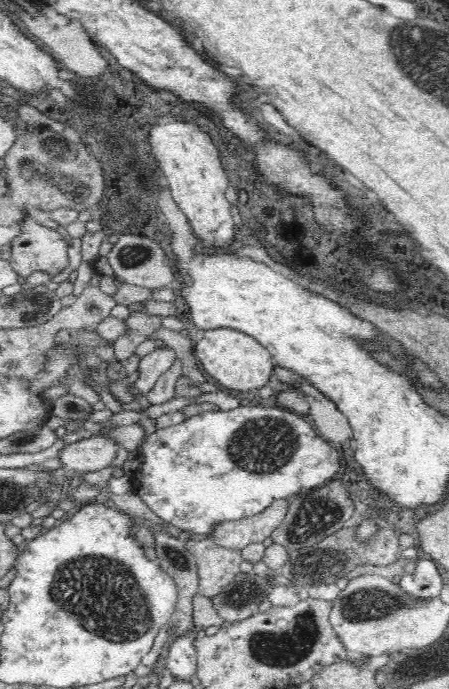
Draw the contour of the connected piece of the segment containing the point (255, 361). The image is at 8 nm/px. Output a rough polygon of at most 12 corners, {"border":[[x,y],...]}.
{"border":[[210,327],[194,355],[218,383],[268,385],[275,361],[233,327]]}

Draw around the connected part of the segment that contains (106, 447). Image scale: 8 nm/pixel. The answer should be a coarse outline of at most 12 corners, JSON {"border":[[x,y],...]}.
{"border":[[92,434],[58,455],[69,470],[85,474],[110,466],[120,446]]}

